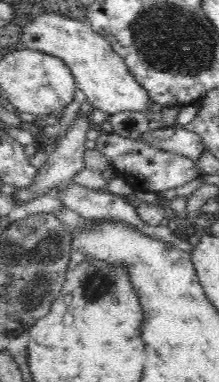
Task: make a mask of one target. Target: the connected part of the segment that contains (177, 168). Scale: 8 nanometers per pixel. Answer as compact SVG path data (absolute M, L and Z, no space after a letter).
M102 132L95 140L95 144L98 151L102 152L112 164L112 173L126 180L135 188L135 191L159 194L164 190L184 186L187 182L192 182L192 180L202 176L197 161L187 156L152 147L142 139L126 138L113 132Z

